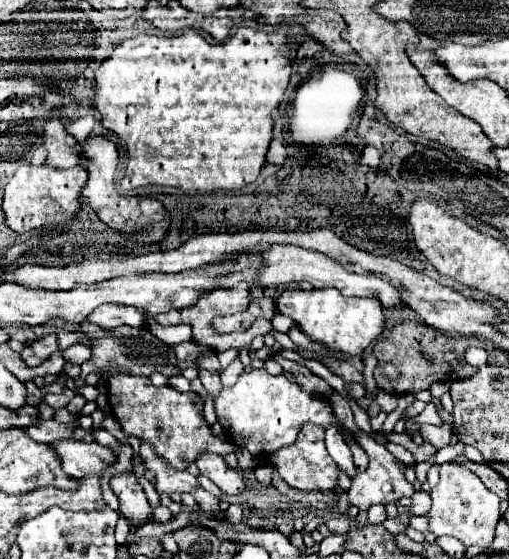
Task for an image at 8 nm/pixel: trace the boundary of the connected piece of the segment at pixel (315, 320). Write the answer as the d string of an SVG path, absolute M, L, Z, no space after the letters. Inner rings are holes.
M337 288L285 290L277 300L277 310L297 322L297 326L315 342L347 356L361 354L387 328L383 306L375 298L347 298Z

